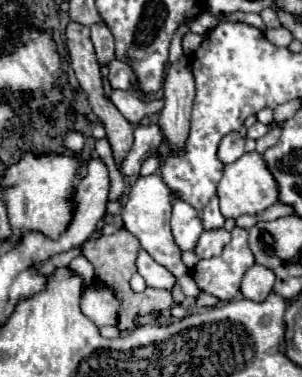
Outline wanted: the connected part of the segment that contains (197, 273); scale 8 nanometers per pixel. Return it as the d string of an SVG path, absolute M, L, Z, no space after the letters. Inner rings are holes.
M234 228L232 240L224 246L222 254L212 260L200 260L192 268L192 278L202 292L214 294L220 300L232 300L240 290L242 276L252 264L254 256L248 248L248 232Z

